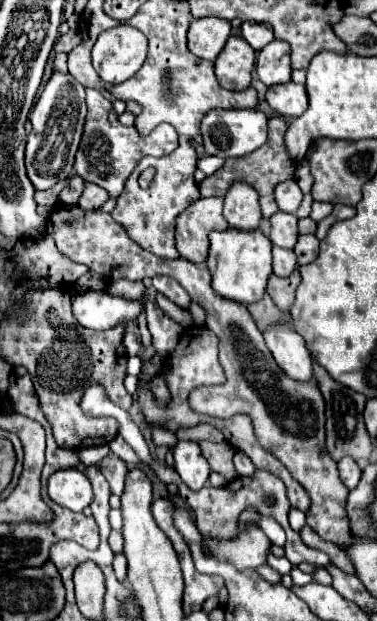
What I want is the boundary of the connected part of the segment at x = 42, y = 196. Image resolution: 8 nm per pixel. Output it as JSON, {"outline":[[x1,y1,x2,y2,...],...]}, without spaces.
{"outline":[[69,177,57,182,52,188,45,191,37,191,35,193,35,201,37,205,54,206,57,202,60,192,69,184]]}

